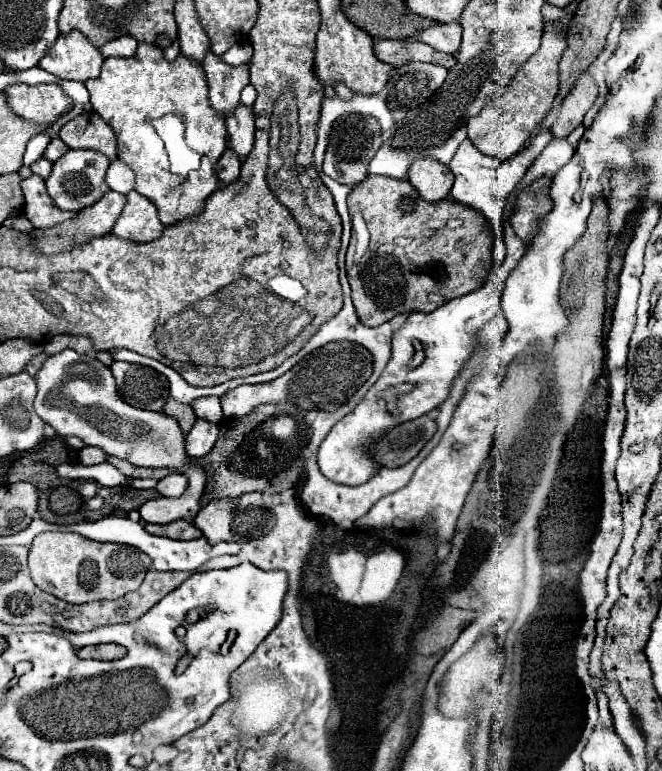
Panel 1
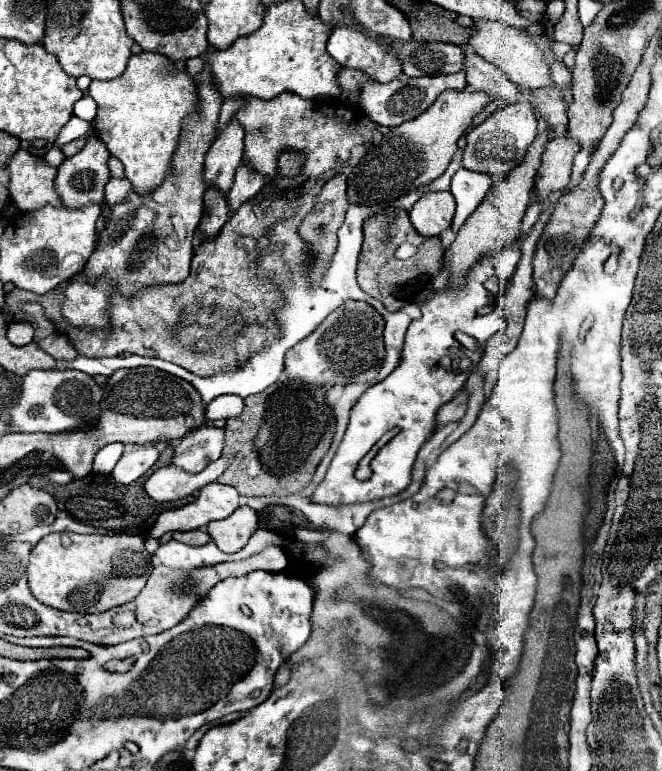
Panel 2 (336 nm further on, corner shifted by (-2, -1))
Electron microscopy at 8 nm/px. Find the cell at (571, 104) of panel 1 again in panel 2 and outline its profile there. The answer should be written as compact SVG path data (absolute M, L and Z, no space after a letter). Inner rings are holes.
M567 135L555 137L547 143L545 153L541 155L541 167L535 175L533 193L539 201L547 201L551 193L565 191L571 181L571 165L579 147L567 139Z

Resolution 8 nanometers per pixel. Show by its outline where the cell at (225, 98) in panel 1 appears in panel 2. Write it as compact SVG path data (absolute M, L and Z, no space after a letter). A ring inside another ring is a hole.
M231 123L217 135L205 157L203 179L207 185L227 193L233 185L235 169L243 163L243 127Z

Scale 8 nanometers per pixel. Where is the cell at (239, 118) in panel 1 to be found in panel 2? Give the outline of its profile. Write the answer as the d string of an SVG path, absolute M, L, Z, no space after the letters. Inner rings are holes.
M241 165L239 171L235 173L235 183L227 193L227 203L231 211L237 211L243 203L253 201L259 195L263 185L265 185L265 179L261 175L255 175L253 171L247 171L247 167Z

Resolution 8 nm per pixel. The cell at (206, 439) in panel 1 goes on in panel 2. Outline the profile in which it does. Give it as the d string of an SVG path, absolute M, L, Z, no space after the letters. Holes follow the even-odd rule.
M205 425L199 427L195 435L187 435L187 439L175 443L173 465L187 473L199 473L209 463L217 461L221 453L223 453L223 429Z

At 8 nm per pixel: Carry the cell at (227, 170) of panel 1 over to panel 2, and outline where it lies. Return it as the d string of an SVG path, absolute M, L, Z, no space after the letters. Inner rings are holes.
M209 187L205 191L205 207L203 207L203 219L199 223L199 233L203 239L213 239L221 227L229 219L229 205L225 195L219 195L215 187Z

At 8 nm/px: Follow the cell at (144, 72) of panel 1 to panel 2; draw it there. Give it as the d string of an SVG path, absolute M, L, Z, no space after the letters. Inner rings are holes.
M149 51L139 53L129 59L123 75L109 81L91 81L91 87L89 87L89 95L99 105L99 111L95 117L97 137L103 139L111 155L125 165L125 177L133 183L135 191L143 195L151 193L171 169L171 155L179 139L179 127L181 127L183 115L187 115L191 107L195 107L195 91L191 91L191 77L185 71L167 73L163 71L163 63L167 63L165 55L149 53Z

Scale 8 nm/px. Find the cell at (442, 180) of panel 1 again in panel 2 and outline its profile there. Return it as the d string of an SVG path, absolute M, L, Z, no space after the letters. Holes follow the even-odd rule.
M449 191L427 193L423 195L409 217L413 227L423 237L439 237L445 229L451 227L451 219L455 213L455 199Z

